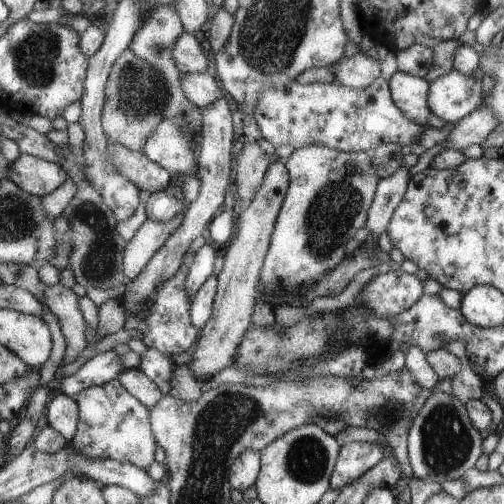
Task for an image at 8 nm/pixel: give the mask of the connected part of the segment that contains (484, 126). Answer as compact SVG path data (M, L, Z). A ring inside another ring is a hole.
M477 107L472 113L453 123L451 133L444 140L446 148L461 151L471 144L480 145L498 122L489 107Z

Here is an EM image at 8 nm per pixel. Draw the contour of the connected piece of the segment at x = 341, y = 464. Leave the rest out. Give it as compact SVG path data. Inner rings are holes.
M383 441L352 442L340 445L339 456L331 474L331 489L340 490L359 478L368 468L383 458Z

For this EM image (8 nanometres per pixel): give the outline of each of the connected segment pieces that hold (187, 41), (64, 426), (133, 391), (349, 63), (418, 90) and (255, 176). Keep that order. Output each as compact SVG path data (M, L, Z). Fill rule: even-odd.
M181 33L177 40L174 40L172 57L181 74L205 73L207 59L201 51L200 42L189 33Z
M61 393L48 404L46 418L49 425L60 432L71 444L80 419L78 402L71 396Z
M137 367L121 371L119 380L121 381L121 386L133 398L141 402L148 412L152 407L156 406L156 402L163 396L158 386Z
M365 52L355 53L350 58L342 56L329 69L331 72L335 70L334 78L337 78L341 85L354 89L365 88L379 77L379 63L374 55Z
M395 71L389 80L392 101L413 122L427 124L428 82L423 77Z
M255 141L243 145L236 156L236 191L238 200L251 200L269 166L269 160Z

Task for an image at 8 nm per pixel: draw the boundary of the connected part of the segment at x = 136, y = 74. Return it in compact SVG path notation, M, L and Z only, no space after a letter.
M128 48L123 50L113 65L106 86L106 103L102 114L105 132L110 142L126 146L130 151L142 153L145 139L163 118L167 104L168 87L160 76L160 71L141 60Z

